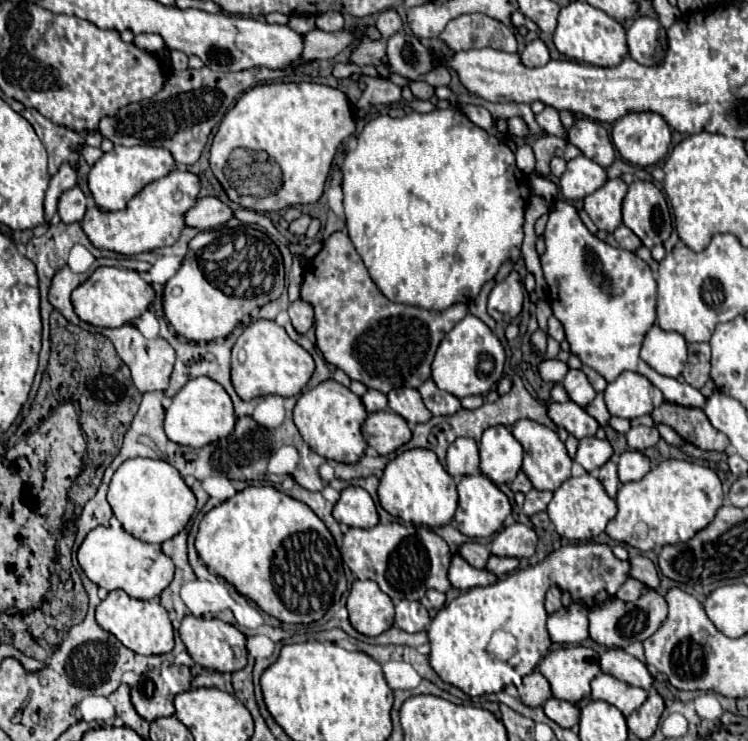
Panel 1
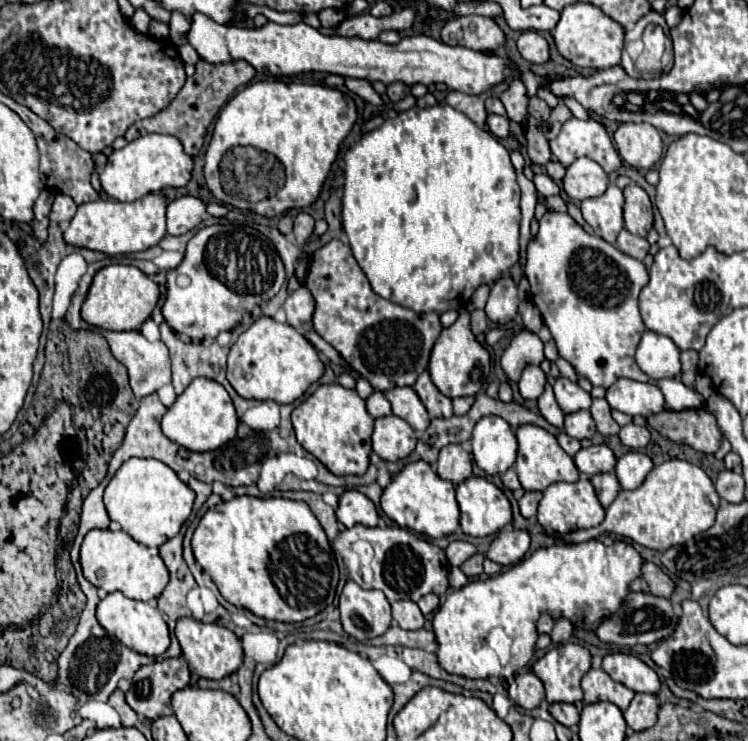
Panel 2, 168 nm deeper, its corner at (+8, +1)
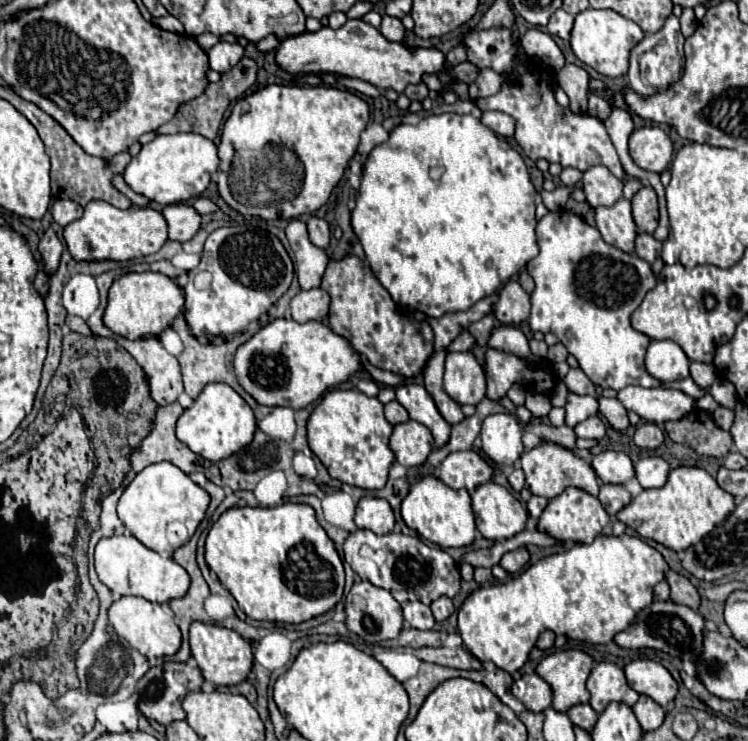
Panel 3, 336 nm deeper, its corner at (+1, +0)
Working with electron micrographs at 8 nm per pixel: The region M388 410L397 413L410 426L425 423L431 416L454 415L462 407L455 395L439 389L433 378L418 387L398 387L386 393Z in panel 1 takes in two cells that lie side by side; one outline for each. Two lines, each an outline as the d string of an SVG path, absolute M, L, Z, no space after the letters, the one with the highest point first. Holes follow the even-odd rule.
M433 378L425 380L418 390L432 416L454 415L462 408L460 400L455 398L455 395L439 389Z
M398 387L386 393L388 410L397 413L410 426L416 423L425 423L431 419L432 413L425 406L419 390L412 387Z

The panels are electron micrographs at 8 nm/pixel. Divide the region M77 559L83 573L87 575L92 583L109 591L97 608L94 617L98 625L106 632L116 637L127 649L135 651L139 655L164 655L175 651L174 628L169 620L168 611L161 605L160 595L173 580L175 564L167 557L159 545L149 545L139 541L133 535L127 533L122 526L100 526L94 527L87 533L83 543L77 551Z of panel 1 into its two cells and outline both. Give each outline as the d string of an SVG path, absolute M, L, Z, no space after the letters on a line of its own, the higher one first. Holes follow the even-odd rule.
M122 526L94 527L77 551L83 573L92 583L107 591L122 589L133 599L153 599L161 595L173 580L175 564L159 545L149 545L127 533Z
M122 589L111 591L95 608L94 617L98 625L116 637L127 649L139 655L164 655L175 651L174 628L168 611L161 605L160 596L153 599L133 599Z

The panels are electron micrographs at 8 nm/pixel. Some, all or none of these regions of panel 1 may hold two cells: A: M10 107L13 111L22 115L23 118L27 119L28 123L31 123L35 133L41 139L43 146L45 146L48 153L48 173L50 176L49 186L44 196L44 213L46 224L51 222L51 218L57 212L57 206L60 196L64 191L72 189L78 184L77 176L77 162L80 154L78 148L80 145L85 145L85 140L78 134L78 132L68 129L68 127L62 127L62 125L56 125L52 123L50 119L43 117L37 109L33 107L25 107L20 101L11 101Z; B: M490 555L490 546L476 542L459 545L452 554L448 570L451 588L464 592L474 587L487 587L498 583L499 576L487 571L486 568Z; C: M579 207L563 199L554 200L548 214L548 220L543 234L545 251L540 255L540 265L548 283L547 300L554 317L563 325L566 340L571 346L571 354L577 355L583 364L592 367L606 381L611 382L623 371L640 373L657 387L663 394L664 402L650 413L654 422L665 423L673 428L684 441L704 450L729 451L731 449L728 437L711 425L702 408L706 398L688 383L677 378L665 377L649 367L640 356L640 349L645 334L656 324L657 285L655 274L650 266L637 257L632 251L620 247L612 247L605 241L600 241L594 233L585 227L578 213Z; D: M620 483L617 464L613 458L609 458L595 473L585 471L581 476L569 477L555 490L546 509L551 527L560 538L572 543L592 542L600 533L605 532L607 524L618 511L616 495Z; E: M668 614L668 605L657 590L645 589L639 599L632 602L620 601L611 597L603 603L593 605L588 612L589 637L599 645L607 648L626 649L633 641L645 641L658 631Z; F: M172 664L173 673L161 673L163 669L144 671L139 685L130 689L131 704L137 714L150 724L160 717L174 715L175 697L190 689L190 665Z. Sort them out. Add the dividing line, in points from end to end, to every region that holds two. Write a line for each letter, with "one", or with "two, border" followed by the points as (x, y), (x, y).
A: two, border (76, 167), (69, 162), (64, 162), (50, 176)
B: two, border (455, 552), (460, 554), (472, 566), (485, 568)
C: two, border (664, 401), (668, 400), (685, 406), (701, 408)
D: two, border (595, 473), (594, 475), (604, 490), (615, 498)
E: one
F: one

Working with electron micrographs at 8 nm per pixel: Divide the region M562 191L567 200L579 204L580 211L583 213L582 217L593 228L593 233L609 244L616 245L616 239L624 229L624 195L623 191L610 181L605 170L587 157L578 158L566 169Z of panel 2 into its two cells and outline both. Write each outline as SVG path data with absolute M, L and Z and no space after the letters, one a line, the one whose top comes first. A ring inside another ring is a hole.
M581 157L567 167L562 191L567 200L579 203L603 195L610 183L609 175L606 175L597 162Z
M614 182L598 198L580 201L580 211L585 222L593 228L593 233L609 244L616 245L616 239L624 229L624 195Z

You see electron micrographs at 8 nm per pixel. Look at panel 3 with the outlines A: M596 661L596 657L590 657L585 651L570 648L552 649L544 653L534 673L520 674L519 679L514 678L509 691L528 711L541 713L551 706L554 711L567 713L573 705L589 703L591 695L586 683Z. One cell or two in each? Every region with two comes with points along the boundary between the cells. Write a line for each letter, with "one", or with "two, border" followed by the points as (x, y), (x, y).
A: two, border (534, 672), (550, 687), (552, 691), (551, 705)

